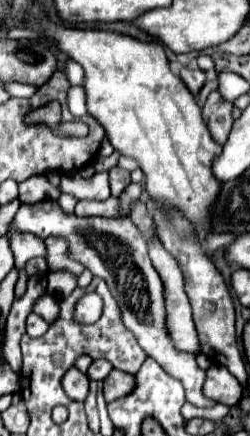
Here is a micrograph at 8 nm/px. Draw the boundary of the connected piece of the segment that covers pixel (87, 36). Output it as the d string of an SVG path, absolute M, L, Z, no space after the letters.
M43 19L41 25L45 29L45 35L51 37L51 41L63 53L67 53L79 65L83 65L85 69L83 87L87 91L89 113L105 127L107 139L119 153L139 161L145 173L145 187L151 199L157 201L167 211L169 207L177 207L193 225L201 225L207 229L209 225L207 215L221 187L221 181L215 179L215 175L211 175L211 163L215 155L219 155L221 145L211 137L201 117L201 109L195 103L191 91L187 91L185 83L177 75L173 75L163 47L155 43L143 43L133 37L121 37L111 31L67 29L47 19Z

